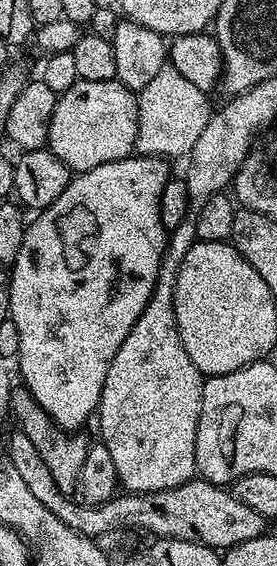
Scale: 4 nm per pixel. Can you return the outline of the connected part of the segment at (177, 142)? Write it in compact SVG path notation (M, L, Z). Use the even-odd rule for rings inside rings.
M164 66L157 70L157 78L137 93L139 98L139 129L135 146L138 155L156 158L186 157L193 150L193 142L201 138L201 130L209 122L213 111L208 93L197 90L189 78L183 78L176 68Z

